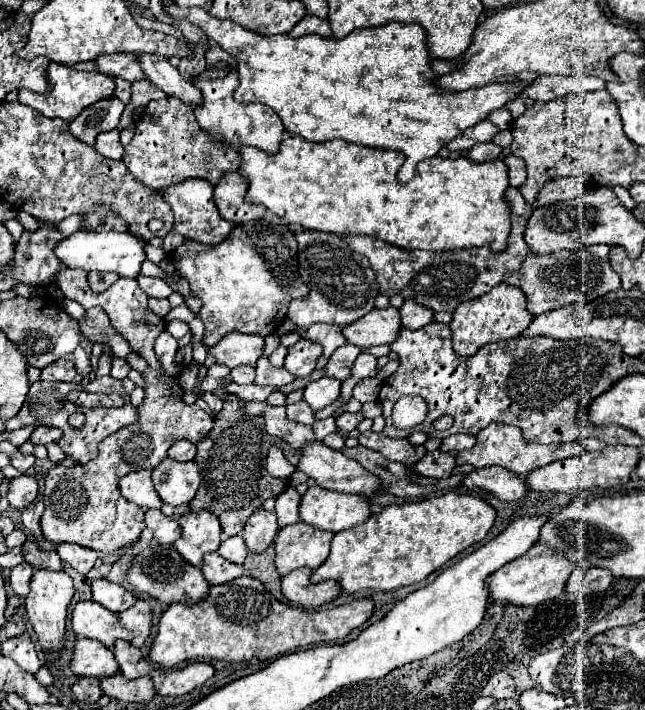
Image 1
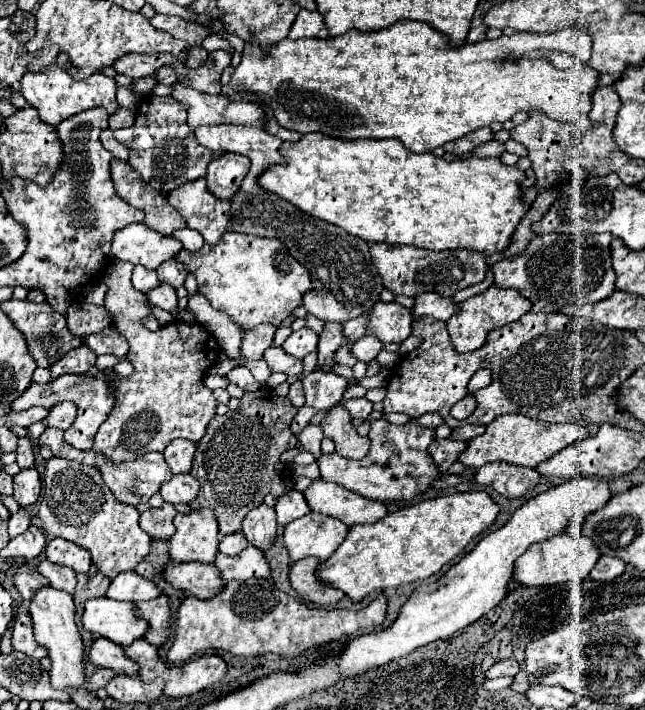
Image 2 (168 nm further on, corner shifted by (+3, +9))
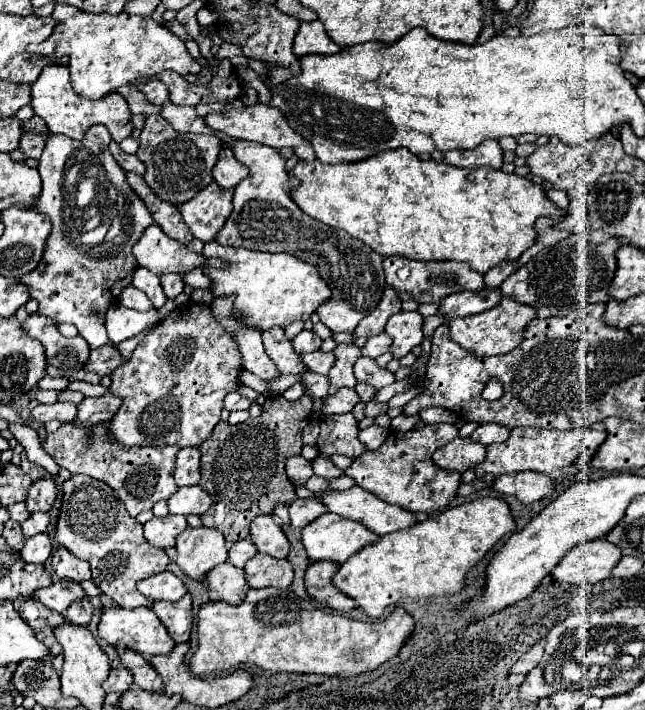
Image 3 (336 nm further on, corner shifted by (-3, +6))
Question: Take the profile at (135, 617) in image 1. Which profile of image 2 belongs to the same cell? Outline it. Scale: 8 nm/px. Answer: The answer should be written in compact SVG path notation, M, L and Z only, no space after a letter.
M160 594L158 598L148 600L148 602L138 602L136 606L140 610L140 616L148 622L144 640L154 646L164 644L168 638L168 628L170 628L170 618L172 618L168 596Z

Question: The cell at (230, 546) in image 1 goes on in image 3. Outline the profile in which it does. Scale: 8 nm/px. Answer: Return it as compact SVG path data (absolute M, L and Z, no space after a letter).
M244 539L244 541L236 541L230 551L228 551L228 561L236 567L244 567L248 559L252 559L256 555L256 547L250 539Z

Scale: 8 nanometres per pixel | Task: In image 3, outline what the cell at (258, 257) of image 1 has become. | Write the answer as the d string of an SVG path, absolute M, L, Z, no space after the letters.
M216 241L206 243L204 257L222 259L220 269L206 267L204 273L212 279L212 293L216 297L236 295L234 307L244 313L250 327L260 331L274 325L286 327L292 321L308 321L318 305L326 303L332 295L330 287L318 275L318 269L290 253L260 253L242 247L222 247Z

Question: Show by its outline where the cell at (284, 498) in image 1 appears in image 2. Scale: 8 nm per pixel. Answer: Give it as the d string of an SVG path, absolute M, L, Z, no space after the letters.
M290 490L286 494L282 494L274 506L276 516L278 516L278 524L286 526L288 522L292 522L294 518L300 518L302 514L308 514L310 508L304 500L304 494L298 490Z

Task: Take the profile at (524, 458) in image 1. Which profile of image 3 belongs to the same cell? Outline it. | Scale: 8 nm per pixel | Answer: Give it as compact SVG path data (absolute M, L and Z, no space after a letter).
M516 427L512 429L512 435L504 443L494 443L488 447L486 461L476 467L476 475L484 477L486 473L492 475L506 475L506 473L520 473L520 471L538 471L538 473L552 473L554 469L562 469L568 465L574 465L578 457L590 465L590 459L594 459L598 447L604 443L606 431L596 431L590 427L580 427L580 429L568 429L568 431L558 431L558 429L538 429L538 427Z

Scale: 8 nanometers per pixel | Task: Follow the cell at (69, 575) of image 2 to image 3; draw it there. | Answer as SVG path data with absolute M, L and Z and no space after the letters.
M86 597L80 603L72 603L72 607L68 607L68 611L64 615L66 615L68 623L72 623L72 625L88 625L92 619L92 611L94 611L94 607L90 605L90 601Z

